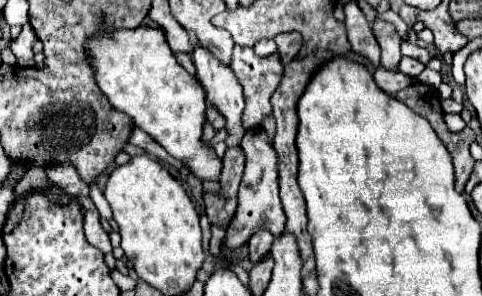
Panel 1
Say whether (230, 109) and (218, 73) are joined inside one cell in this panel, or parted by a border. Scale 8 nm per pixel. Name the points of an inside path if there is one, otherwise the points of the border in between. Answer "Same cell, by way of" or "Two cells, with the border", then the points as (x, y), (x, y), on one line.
Same cell, by way of (226, 108)

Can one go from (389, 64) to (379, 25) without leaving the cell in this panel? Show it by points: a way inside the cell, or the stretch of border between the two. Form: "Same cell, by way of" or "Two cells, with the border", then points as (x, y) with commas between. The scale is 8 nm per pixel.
Same cell, by way of (387, 44)

